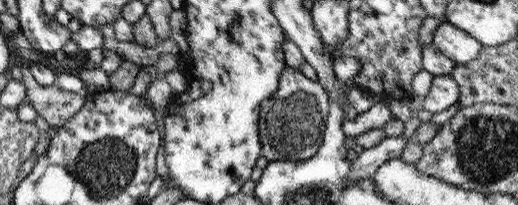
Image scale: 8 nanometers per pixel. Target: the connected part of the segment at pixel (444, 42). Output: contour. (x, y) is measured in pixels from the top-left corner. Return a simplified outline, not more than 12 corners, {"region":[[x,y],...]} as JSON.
{"region":[[446,21],[432,44],[457,65],[479,59],[483,46]]}

